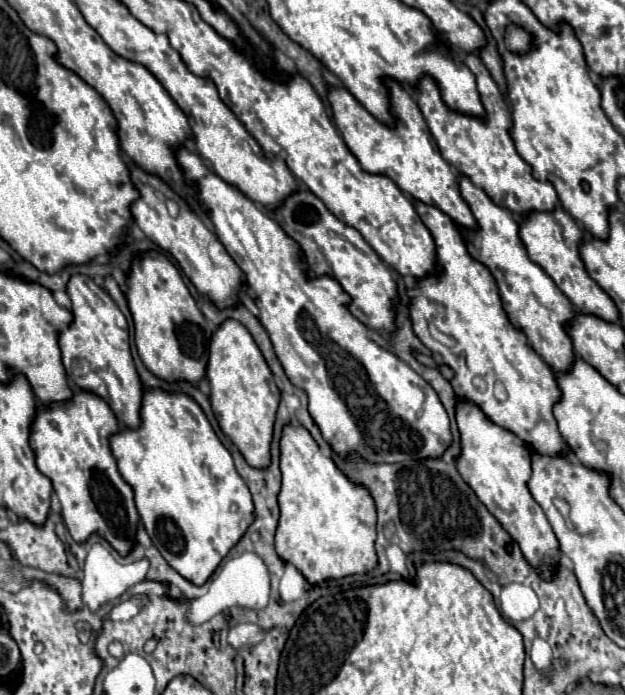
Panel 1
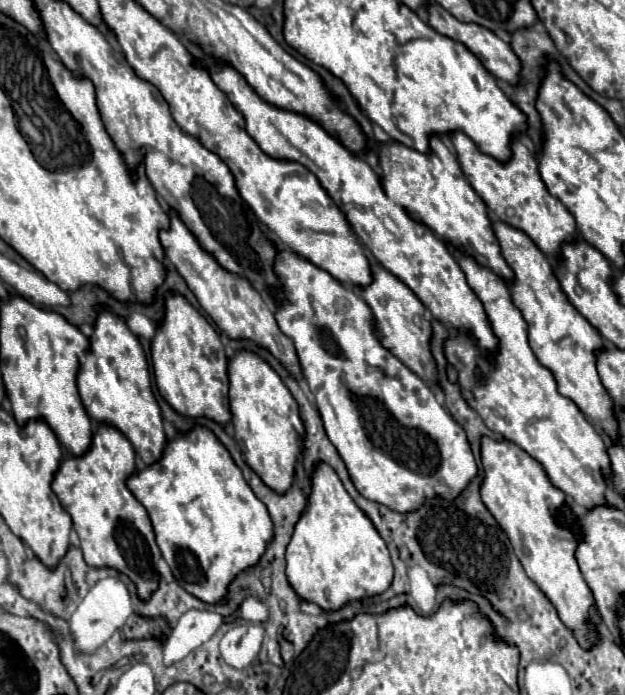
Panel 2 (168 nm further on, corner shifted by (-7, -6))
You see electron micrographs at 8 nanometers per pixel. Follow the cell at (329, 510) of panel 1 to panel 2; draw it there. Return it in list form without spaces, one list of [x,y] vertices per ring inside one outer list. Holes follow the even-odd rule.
[[[319,463],[311,481],[311,495],[307,499],[305,513],[295,525],[293,539],[287,547],[287,581],[299,599],[319,605],[323,611],[337,611],[351,601],[361,601],[363,597],[373,597],[383,593],[393,579],[393,565],[389,551],[381,535],[375,531],[367,515],[355,505],[355,501],[345,491],[337,473],[327,465]]]

